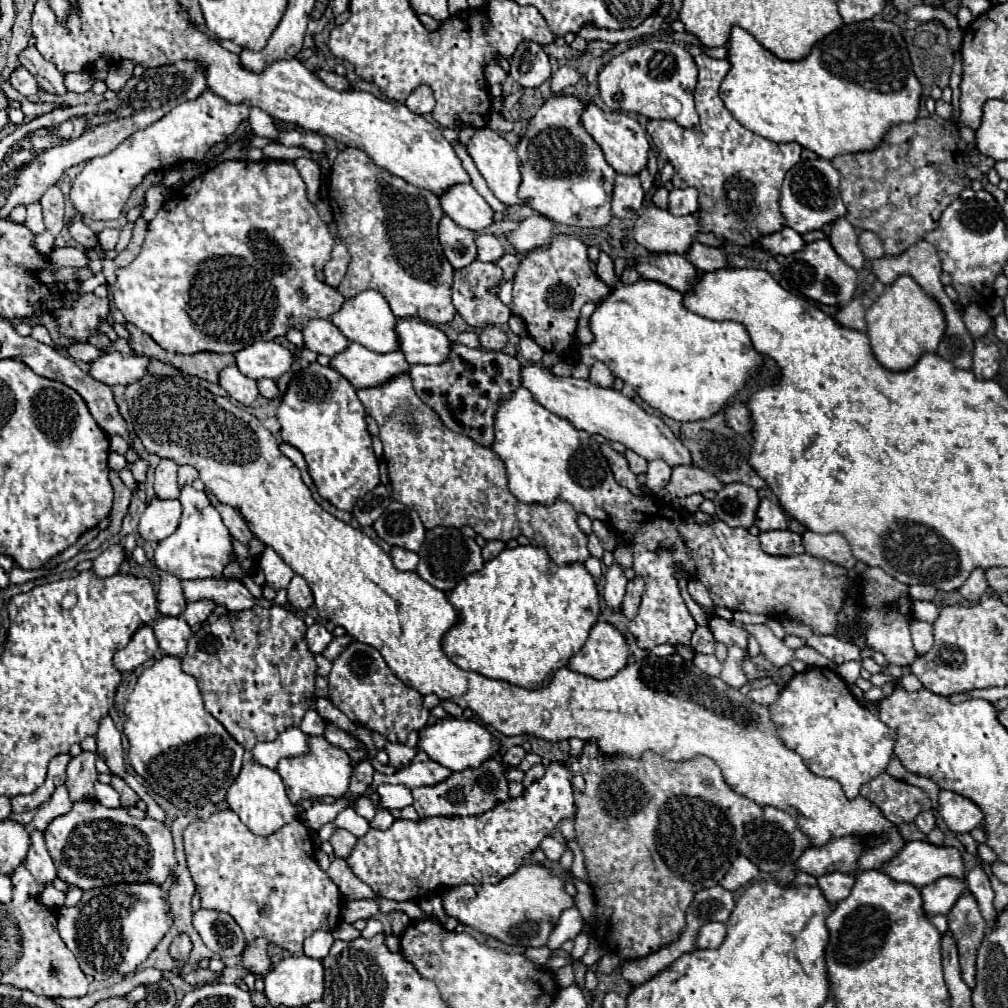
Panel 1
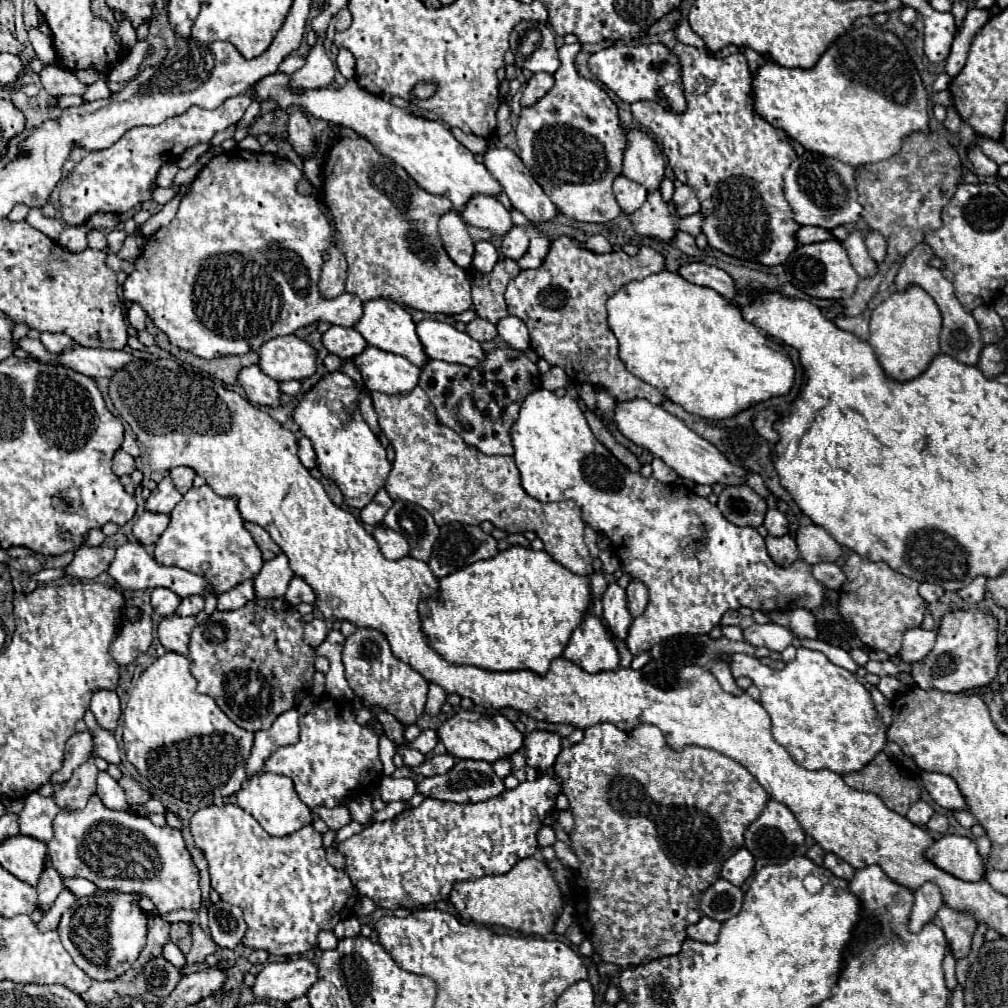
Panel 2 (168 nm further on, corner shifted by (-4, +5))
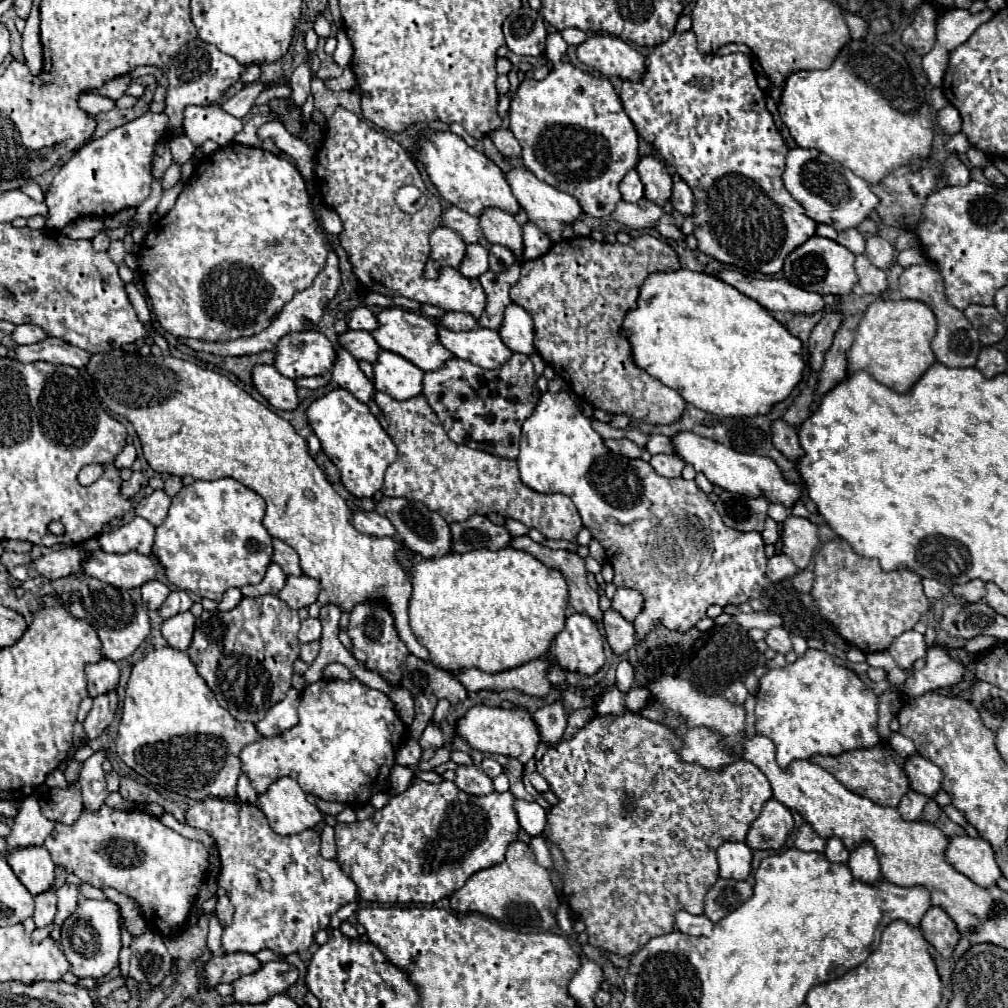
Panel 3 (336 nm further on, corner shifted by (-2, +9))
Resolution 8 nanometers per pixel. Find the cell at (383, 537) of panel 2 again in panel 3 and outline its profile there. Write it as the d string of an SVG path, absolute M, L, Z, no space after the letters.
M375 509L373 511L353 511L351 525L365 535L375 535L375 537L395 535L395 527L391 525L391 521L385 515L377 513Z

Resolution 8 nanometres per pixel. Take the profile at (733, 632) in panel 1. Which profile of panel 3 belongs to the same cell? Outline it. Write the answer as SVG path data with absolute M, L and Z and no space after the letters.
M773 627L773 629L769 629L765 643L767 643L773 651L783 653L783 655L787 655L787 653L793 649L791 639L789 639L789 633L787 633L783 627Z

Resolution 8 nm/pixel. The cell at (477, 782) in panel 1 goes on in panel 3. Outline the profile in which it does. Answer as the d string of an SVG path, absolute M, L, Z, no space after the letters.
M459 765L455 785L469 795L489 795L489 793L493 793L493 783L481 771L479 765Z

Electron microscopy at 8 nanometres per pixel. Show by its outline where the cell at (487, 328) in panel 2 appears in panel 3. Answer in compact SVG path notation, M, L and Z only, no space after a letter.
M447 311L445 315L439 317L439 325L443 329L453 329L453 331L471 331L479 327L479 323L471 315L461 311Z

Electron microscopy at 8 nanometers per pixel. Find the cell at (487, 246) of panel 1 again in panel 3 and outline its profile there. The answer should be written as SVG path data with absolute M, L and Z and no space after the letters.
M473 243L467 245L467 253L465 253L465 261L461 261L459 273L467 279L475 279L481 273L485 273L489 269L489 253L483 245Z

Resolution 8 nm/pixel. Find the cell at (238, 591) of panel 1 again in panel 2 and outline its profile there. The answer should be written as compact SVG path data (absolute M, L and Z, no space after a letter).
M125 543L121 547L117 547L117 555L115 555L115 561L111 563L111 567L107 569L107 573L127 591L137 591L137 589L155 589L155 587L167 587L171 589L173 593L177 593L179 597L191 597L191 595L201 595L201 597L207 597L207 595L215 595L219 597L211 583L201 577L201 575L195 575L195 573L189 573L189 571L183 571L179 567L163 567L159 565L151 555L147 555L147 551L143 549L141 543Z

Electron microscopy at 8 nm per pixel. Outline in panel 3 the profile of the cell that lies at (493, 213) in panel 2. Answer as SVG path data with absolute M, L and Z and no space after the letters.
M489 207L483 211L479 219L481 231L489 243L503 245L513 251L517 263L523 259L523 231L517 225L515 217L497 207Z

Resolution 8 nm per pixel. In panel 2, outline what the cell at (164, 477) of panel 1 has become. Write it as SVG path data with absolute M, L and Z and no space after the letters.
M165 475L163 481L157 485L157 489L147 499L145 507L147 507L147 511L153 511L153 513L171 513L173 507L181 501L181 497L183 495L175 489L171 477Z

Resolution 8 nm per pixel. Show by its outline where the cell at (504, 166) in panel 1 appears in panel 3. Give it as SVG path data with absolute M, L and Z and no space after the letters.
M513 169L513 171L509 171L509 173L507 173L507 181L509 181L509 185L511 185L511 189L513 189L513 195L517 197L521 209L527 213L529 221L535 223L553 243L557 243L557 241L561 239L561 231L563 231L565 225L575 223L575 221L583 215L583 209L581 209L579 201L577 201L573 195L563 193L563 191L551 187L551 185L545 183L545 181L539 181L539 179L537 179L531 171L527 171L527 169Z

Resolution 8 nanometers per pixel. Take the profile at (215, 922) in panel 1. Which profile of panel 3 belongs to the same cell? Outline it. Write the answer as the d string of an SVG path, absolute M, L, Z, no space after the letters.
M227 895L219 897L217 907L215 907L215 913L217 913L217 917L223 921L223 925L229 925L229 923L231 923L231 917L233 917L233 905L231 905L231 901L229 901Z

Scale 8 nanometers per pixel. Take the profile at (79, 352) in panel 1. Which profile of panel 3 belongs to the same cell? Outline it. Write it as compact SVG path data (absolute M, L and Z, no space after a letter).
M17 325L15 331L11 333L11 339L19 345L29 345L29 343L37 343L43 341L47 335L43 333L41 327L37 325Z

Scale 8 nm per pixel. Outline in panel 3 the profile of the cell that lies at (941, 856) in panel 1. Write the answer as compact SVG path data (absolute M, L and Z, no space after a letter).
M951 837L947 847L947 861L983 889L995 885L1001 877L1001 869L993 857L993 847L981 837Z

